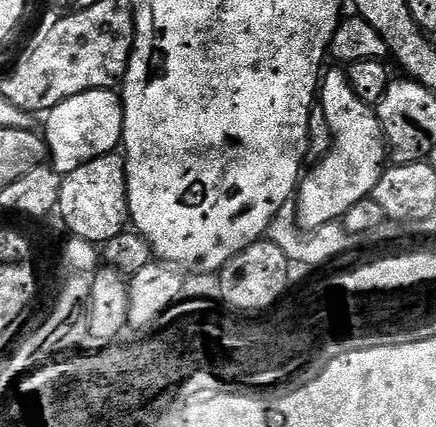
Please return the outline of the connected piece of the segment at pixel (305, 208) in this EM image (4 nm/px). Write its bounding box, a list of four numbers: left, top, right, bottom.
[295,67,387,230]

